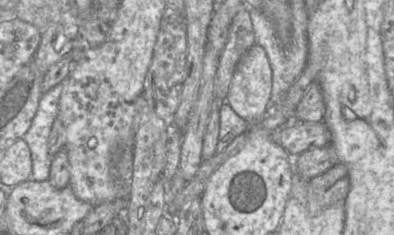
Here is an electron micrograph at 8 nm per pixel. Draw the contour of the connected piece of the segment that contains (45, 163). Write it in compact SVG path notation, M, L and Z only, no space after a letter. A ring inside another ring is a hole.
M57 84L42 94L37 112L28 131L23 136L32 159L32 172L29 180L46 181L49 178L52 156L48 151L48 137L58 116L59 99L63 84Z

